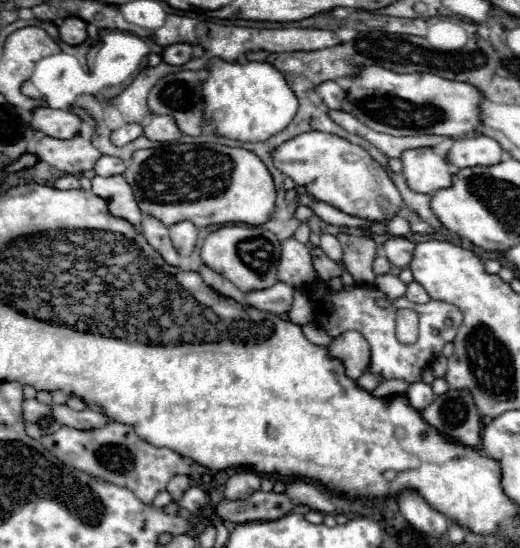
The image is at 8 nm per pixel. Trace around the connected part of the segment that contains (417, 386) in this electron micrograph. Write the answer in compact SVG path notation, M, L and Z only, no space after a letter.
M424 381L412 383L412 385L408 387L406 395L408 395L410 405L412 405L414 409L418 409L418 411L422 411L424 407L428 407L428 403L432 403L432 399L434 399L432 387L430 387L428 383L424 383Z

